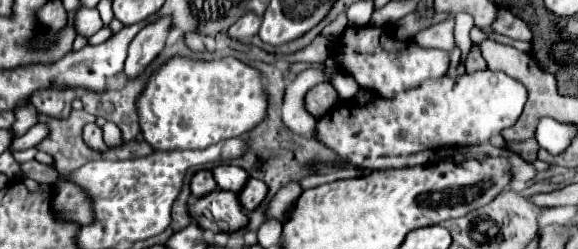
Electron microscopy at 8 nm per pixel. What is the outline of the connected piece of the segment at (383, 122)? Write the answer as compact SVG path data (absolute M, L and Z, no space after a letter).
M476 71L476 73L464 73L456 77L444 75L442 79L430 79L418 89L408 89L400 93L394 99L382 99L368 105L356 105L354 101L348 101L340 107L334 107L326 117L316 121L314 135L332 147L342 157L352 155L412 155L422 149L434 149L438 145L482 145L492 135L498 135L502 129L512 127L516 119L520 117L526 103L526 87L520 85L520 81L508 77L502 71Z

